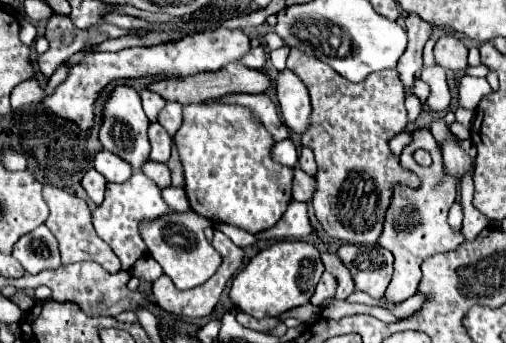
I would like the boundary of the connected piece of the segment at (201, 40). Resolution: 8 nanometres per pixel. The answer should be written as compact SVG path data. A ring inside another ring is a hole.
M219 27L215 31L195 33L183 37L175 43L161 43L155 47L129 47L117 53L91 53L83 57L77 65L71 67L69 77L55 89L53 95L45 97L43 103L59 117L71 119L79 125L79 129L89 129L93 125L93 103L101 89L115 81L127 77L145 77L145 75L167 75L167 77L183 77L201 71L219 71L227 63L239 61L243 53L251 49L249 37L241 29L225 29Z

